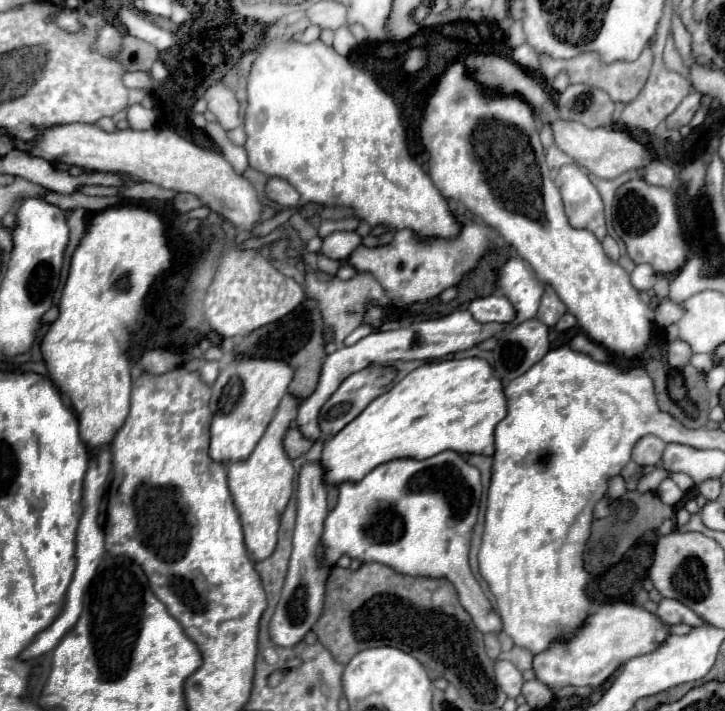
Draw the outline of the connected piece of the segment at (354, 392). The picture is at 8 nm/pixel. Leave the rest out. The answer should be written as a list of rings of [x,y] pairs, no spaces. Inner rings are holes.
[[[370,366],[366,370],[360,370],[360,372],[352,374],[352,376],[348,376],[320,410],[318,422],[320,422],[322,436],[332,438],[334,434],[338,434],[338,430],[342,430],[346,424],[350,424],[374,398],[378,398],[384,392],[384,386],[390,384],[394,376],[396,376],[396,370],[380,368],[380,366]]]

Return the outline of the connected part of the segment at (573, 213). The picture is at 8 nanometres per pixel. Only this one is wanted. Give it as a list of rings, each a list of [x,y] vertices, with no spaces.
[[[576,164],[562,166],[556,176],[556,186],[562,194],[570,226],[590,230],[598,240],[602,240],[606,236],[602,198],[584,170],[580,170]]]

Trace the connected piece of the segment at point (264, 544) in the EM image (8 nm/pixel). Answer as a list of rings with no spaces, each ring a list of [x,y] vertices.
[[[286,394],[278,406],[276,416],[272,418],[264,436],[256,444],[254,452],[246,460],[240,460],[240,462],[234,462],[228,466],[230,494],[234,500],[234,506],[240,514],[246,550],[250,552],[254,562],[262,562],[272,556],[272,552],[276,548],[276,540],[278,540],[280,516],[294,490],[294,468],[282,448],[282,438],[288,430],[288,422],[296,418],[296,404],[298,404],[298,400],[290,394]]]

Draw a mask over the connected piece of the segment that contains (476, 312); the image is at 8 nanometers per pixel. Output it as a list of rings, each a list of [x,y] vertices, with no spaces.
[[[494,292],[488,298],[472,300],[468,310],[482,324],[498,322],[498,324],[504,324],[504,326],[512,326],[514,318],[516,318],[516,310],[514,310],[514,306],[510,304],[510,300],[506,296],[496,296],[496,294],[498,292]]]

